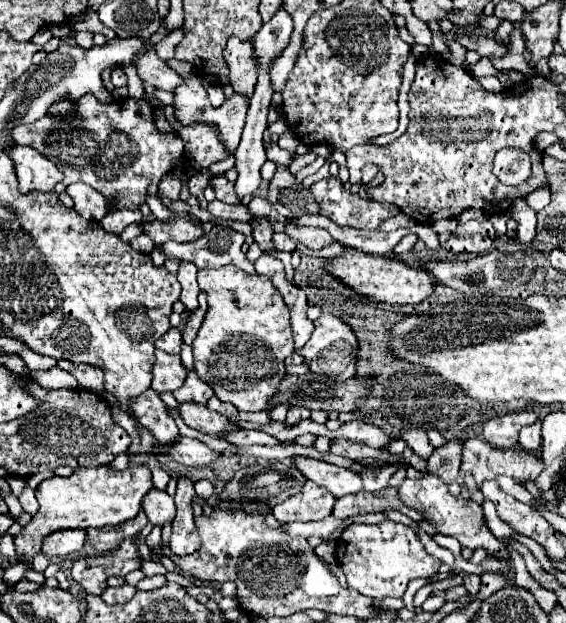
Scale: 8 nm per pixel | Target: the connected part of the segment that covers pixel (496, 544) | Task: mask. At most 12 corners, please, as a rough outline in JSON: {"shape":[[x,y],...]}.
{"shape":[[441,478],[405,480],[399,498],[463,548],[511,562],[507,546]]}

